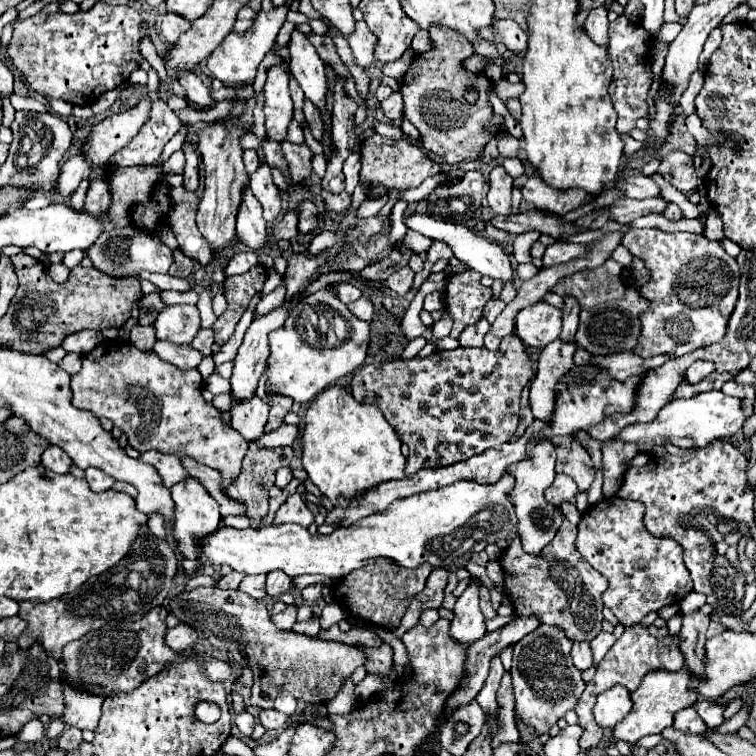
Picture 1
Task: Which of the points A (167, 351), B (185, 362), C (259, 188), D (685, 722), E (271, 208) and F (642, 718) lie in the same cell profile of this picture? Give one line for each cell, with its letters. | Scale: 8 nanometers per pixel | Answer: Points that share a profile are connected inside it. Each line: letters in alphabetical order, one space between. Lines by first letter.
A B
C E
D
F

